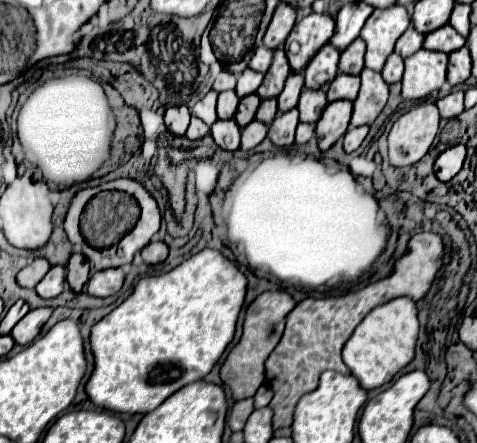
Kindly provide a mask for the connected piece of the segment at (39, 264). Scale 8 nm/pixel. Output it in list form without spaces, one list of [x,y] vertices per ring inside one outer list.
[[[35,258],[31,264],[27,264],[25,268],[19,270],[17,284],[23,286],[23,288],[33,288],[45,276],[45,272],[49,270],[49,266],[51,264],[45,258]]]

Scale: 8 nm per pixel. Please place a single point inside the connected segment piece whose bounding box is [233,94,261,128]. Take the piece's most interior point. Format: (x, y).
(247, 107)

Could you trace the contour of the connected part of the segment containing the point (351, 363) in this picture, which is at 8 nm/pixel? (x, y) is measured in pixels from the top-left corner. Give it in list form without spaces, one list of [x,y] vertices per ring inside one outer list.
[[[395,298],[385,304],[375,306],[353,330],[349,340],[341,350],[351,376],[359,382],[361,388],[371,390],[395,378],[395,374],[407,366],[415,352],[415,340],[419,332],[417,306],[411,298]]]

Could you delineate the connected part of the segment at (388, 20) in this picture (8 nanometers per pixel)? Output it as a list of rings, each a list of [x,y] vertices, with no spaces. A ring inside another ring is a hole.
[[[399,4],[375,8],[359,34],[367,44],[365,68],[381,72],[387,56],[393,52],[393,44],[409,28],[409,24],[409,12]]]

